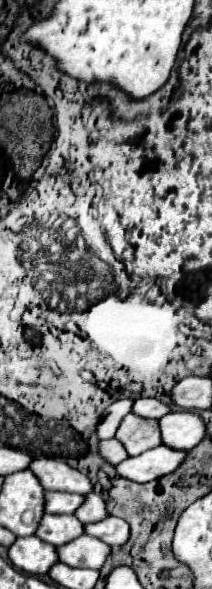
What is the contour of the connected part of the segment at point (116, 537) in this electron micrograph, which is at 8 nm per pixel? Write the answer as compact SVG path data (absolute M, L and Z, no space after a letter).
M106 517L104 521L84 525L84 531L92 537L98 537L100 541L108 543L110 547L122 547L130 539L130 527L120 517Z

